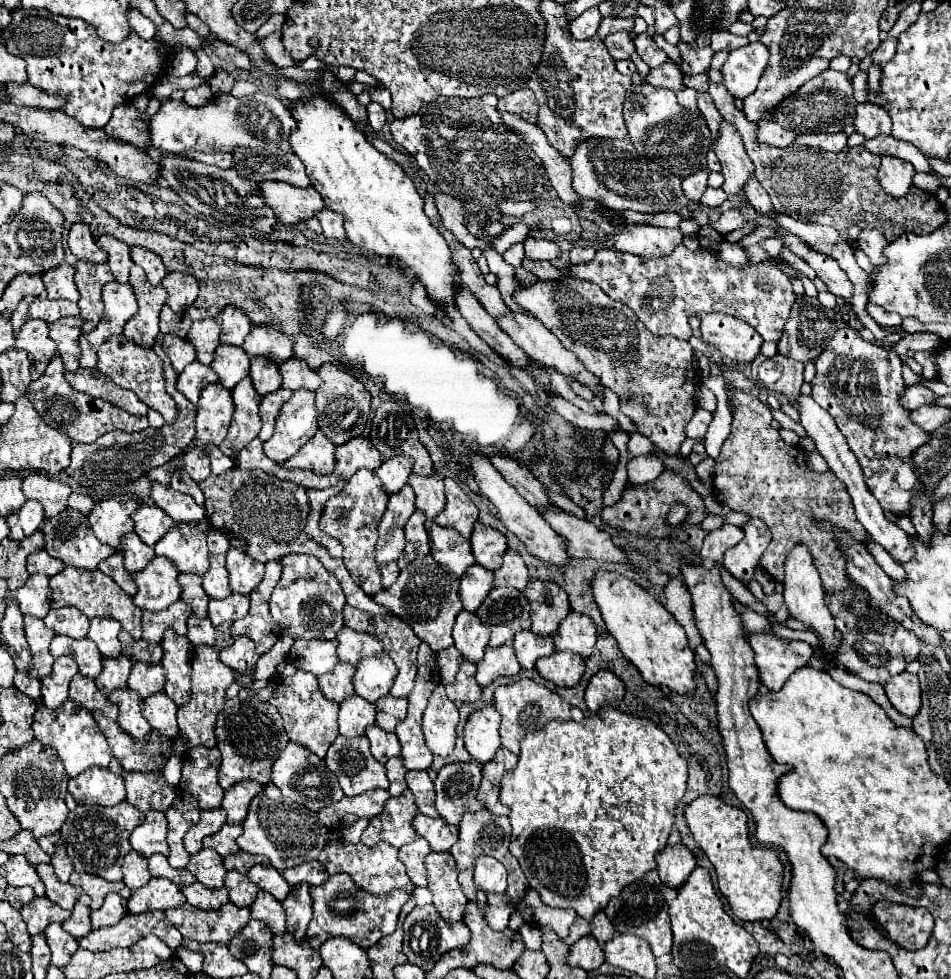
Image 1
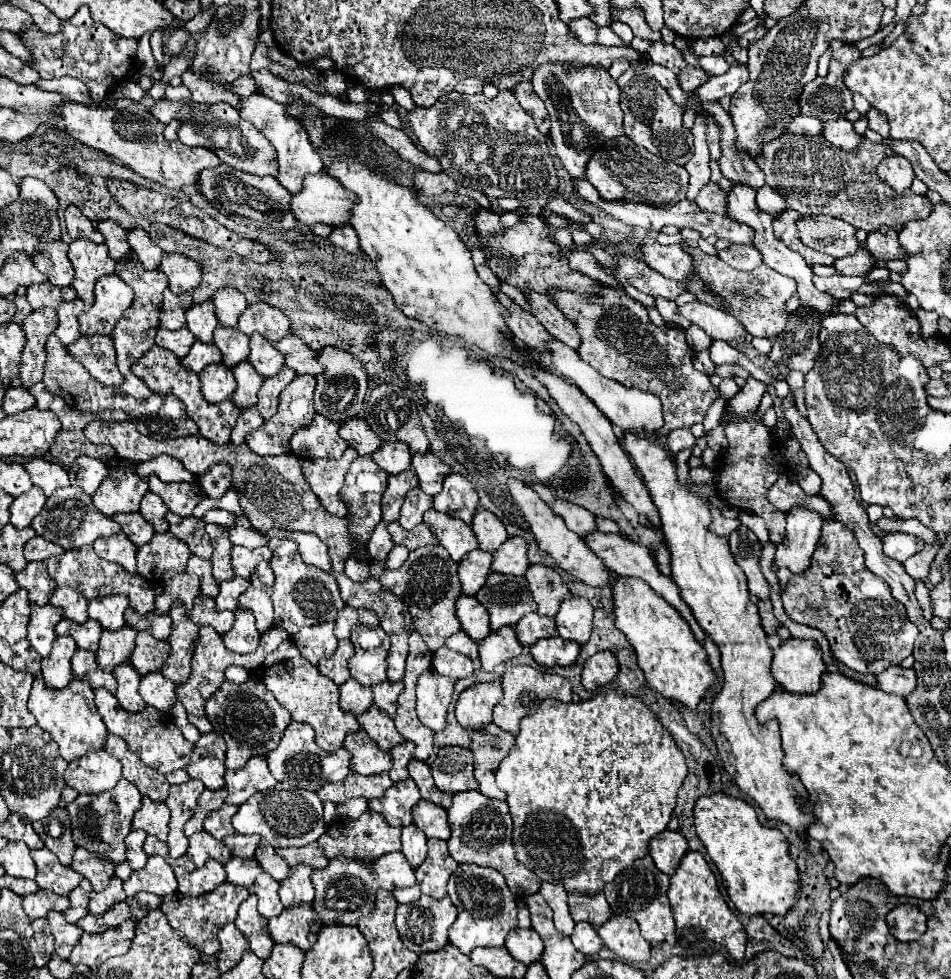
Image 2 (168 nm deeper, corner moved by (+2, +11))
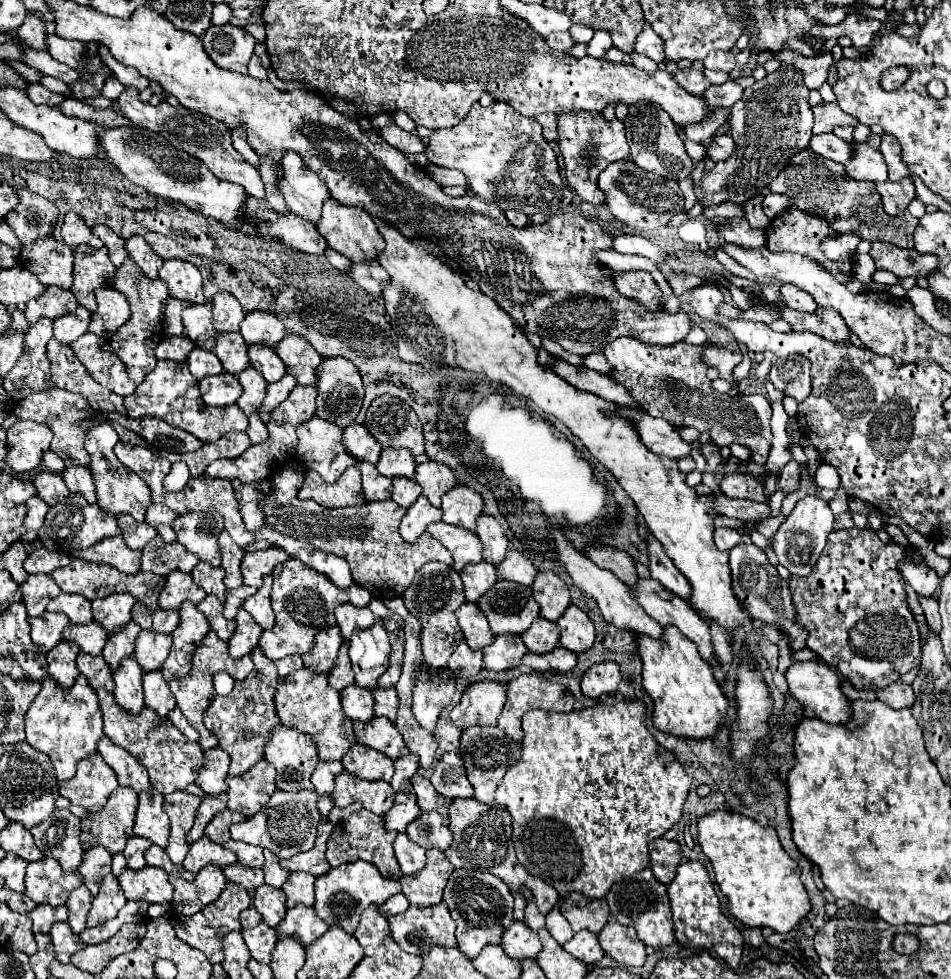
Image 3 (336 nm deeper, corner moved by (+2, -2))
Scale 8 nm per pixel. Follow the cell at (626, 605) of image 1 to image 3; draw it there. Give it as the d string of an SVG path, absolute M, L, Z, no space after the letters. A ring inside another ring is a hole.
M666 625L662 629L662 639L636 635L638 653L644 663L642 685L654 701L654 727L678 737L712 737L726 713L728 701L712 675L712 667L698 655L694 643L680 635L680 631L674 625Z

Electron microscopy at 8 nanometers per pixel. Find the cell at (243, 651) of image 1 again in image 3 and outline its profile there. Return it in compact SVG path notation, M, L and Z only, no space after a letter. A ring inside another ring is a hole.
M240 609L236 615L236 631L228 641L230 657L240 659L244 655L250 655L252 649L258 645L260 635L262 635L262 627L258 627L258 623L252 619L252 615L248 615L244 609Z

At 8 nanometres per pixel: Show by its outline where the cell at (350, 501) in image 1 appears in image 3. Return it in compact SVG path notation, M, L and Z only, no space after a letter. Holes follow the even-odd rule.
M360 463L362 471L362 497L366 501L384 501L390 499L392 479L378 473L378 469L370 463Z

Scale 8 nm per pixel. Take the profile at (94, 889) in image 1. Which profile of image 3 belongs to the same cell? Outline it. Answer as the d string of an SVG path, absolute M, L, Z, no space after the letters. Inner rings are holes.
M92 847L84 853L84 861L78 867L78 873L84 879L84 885L90 889L92 895L98 895L102 879L110 873L112 855L104 847Z

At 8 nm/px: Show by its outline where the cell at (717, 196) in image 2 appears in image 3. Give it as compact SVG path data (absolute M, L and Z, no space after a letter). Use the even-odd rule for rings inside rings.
M714 217L712 221L706 219L712 225L712 231L716 231L720 237L724 237L730 243L738 243L740 247L746 249L758 249L758 247L766 247L766 235L764 229L752 229L746 219L740 217L732 217L732 219L724 219L724 217Z

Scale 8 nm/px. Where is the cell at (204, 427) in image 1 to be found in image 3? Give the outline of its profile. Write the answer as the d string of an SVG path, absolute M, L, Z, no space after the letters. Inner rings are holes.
M218 373L200 381L200 393L206 405L226 407L236 403L236 399L242 395L242 385L234 375Z

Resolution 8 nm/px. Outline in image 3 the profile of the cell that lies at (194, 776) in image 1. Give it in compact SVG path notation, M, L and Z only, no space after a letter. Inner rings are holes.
M220 747L204 751L204 765L196 777L196 785L206 795L220 795L226 793L226 775L228 775L228 755Z

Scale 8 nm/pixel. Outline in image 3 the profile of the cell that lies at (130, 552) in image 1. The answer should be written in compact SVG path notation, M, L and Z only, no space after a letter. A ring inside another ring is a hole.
M120 515L116 521L122 529L122 539L132 549L144 549L144 545L156 537L154 527L150 527L148 523L138 523L136 519L130 519L130 515Z

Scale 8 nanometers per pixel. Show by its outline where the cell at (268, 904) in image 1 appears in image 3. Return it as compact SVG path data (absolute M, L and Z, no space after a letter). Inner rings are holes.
M262 885L256 889L252 905L258 909L268 927L278 927L278 923L284 919L286 913L284 901L286 901L284 891L270 885Z

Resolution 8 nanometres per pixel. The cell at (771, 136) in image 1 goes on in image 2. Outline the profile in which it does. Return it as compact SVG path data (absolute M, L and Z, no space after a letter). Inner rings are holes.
M808 116L794 118L794 122L788 128L788 132L792 134L806 134L806 136L820 136L822 130L824 130L824 122L820 122L818 118L808 118Z

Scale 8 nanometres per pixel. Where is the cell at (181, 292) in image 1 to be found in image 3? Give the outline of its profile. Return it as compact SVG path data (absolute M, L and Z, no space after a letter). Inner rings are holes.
M180 259L164 261L160 269L160 279L168 285L170 297L186 299L190 303L204 303L202 275L196 265Z

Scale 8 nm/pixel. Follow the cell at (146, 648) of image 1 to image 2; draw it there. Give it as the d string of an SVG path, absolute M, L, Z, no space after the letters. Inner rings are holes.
M126 608L126 624L136 628L136 630L146 630L150 632L154 638L164 640L170 636L170 628L172 628L172 618L170 614L138 614L134 612L134 608Z

